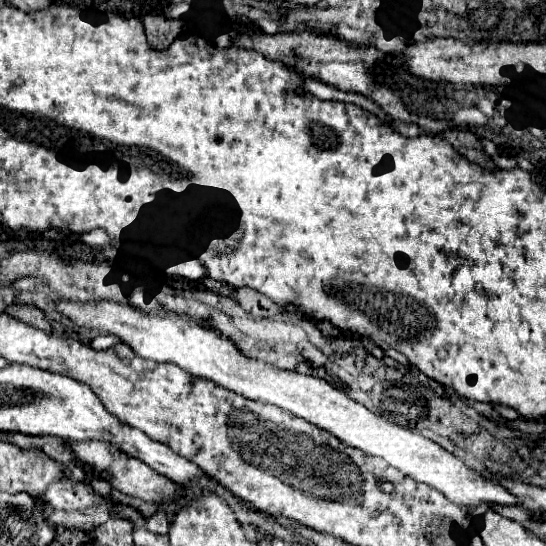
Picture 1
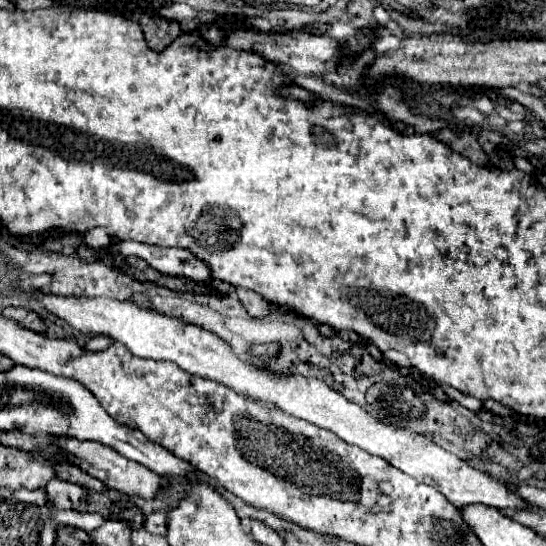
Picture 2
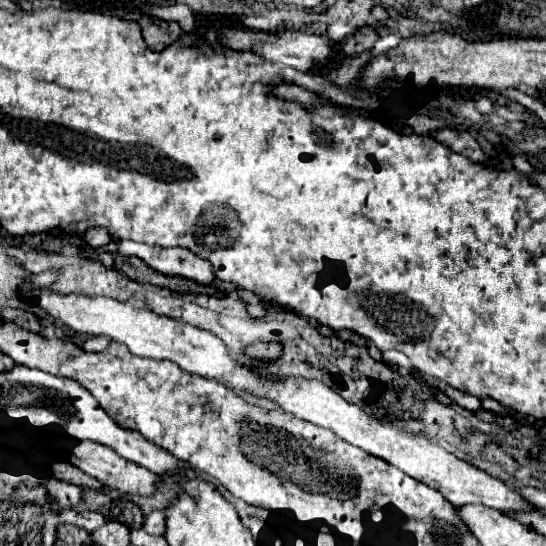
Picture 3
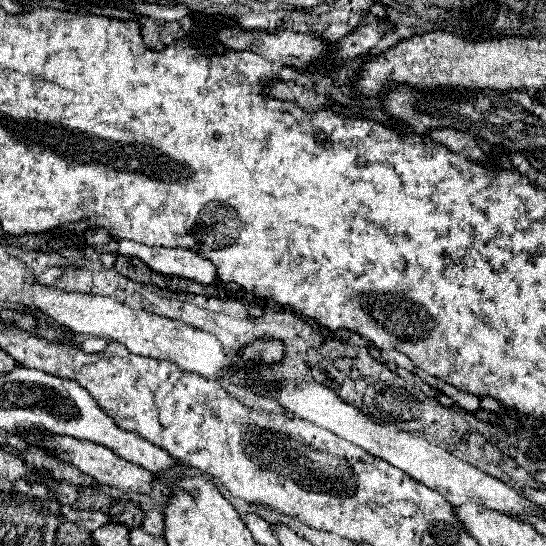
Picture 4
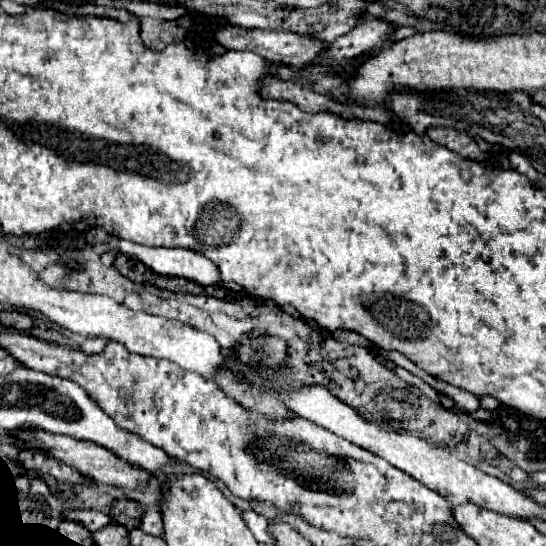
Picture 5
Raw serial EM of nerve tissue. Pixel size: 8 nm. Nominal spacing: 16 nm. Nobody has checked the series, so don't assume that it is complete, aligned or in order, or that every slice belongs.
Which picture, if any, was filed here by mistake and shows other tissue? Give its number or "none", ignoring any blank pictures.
none

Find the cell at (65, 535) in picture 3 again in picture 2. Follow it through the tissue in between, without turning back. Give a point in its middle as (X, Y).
(69, 540)

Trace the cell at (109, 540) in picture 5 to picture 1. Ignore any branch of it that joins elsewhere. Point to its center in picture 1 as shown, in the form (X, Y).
(116, 533)

